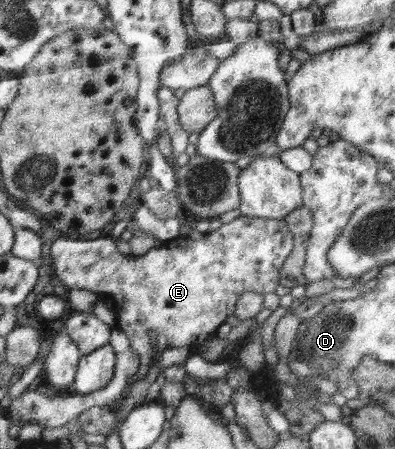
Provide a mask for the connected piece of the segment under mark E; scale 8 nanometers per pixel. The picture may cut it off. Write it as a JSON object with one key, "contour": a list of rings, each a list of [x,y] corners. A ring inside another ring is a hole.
{"contour":[[[241,215],[231,222],[223,223],[217,230],[205,233],[199,240],[179,235],[142,255],[119,254],[113,246],[112,237],[84,240],[58,237],[51,244],[50,255],[55,274],[63,285],[71,289],[79,288],[103,293],[111,299],[116,313],[116,327],[127,335],[131,348],[138,357],[138,371],[130,378],[128,390],[111,404],[116,406],[127,398],[132,384],[143,379],[149,372],[149,368],[155,364],[157,350],[163,352],[163,350],[187,346],[197,351],[195,346],[203,344],[211,332],[217,332],[217,328],[225,322],[225,319],[233,315],[240,294],[256,292],[265,295],[274,292],[280,285],[281,267],[293,247],[293,234],[283,219],[262,219]],[[149,332],[155,332],[157,350],[153,348]]]}

